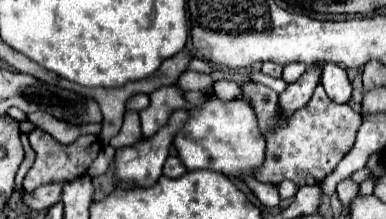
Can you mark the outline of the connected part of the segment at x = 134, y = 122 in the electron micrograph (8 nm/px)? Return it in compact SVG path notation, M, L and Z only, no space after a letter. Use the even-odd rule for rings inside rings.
M128 110L124 116L124 124L120 128L120 132L114 136L109 142L114 148L122 148L122 146L130 146L132 140L140 140L142 132L140 132L140 116L136 110Z

